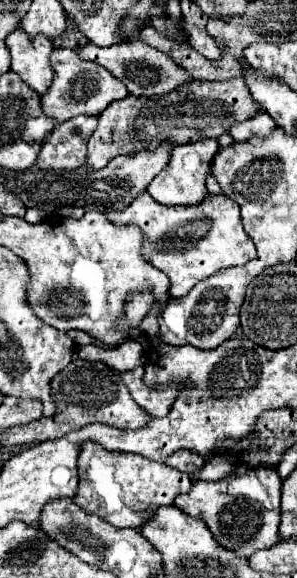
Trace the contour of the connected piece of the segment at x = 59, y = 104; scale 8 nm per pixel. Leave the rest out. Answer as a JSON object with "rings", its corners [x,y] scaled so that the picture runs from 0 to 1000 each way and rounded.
{"rings":[[[185,83],[172,90],[172,114],[185,121],[185,131],[178,131],[165,159],[138,163],[138,187],[165,204],[199,208],[199,215],[266,197],[327,201],[374,176],[414,173],[428,166],[428,152],[407,145],[407,138],[374,131],[374,125],[360,125],[333,111],[273,104],[259,90],[239,83]]]}

